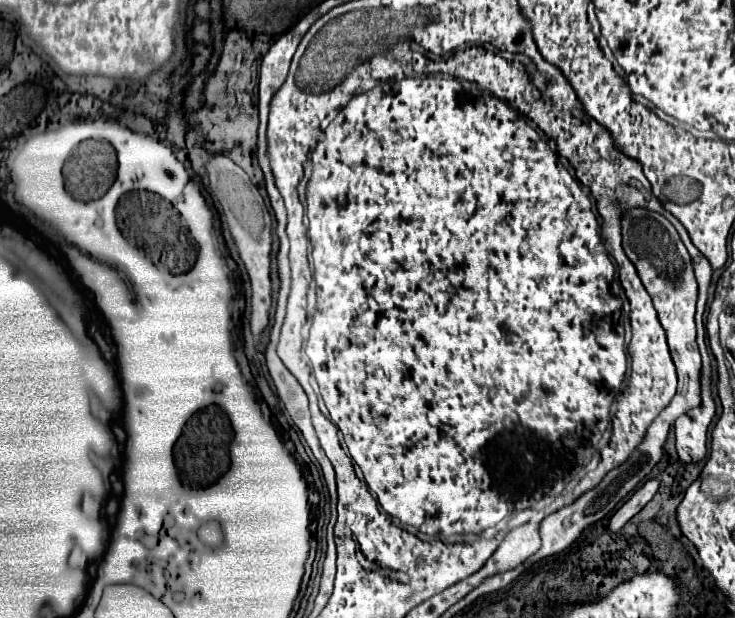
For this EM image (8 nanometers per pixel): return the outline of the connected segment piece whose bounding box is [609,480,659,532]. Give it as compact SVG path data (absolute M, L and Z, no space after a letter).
M647 480L639 490L635 490L633 496L611 516L609 530L611 532L619 532L637 512L643 510L643 506L655 496L657 488L659 488L659 480Z

